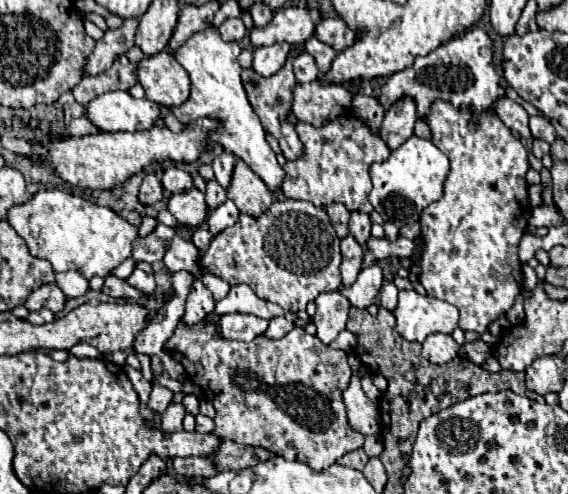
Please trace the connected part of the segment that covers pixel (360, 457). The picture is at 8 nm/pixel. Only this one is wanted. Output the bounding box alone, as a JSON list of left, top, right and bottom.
[338,448,368,470]

